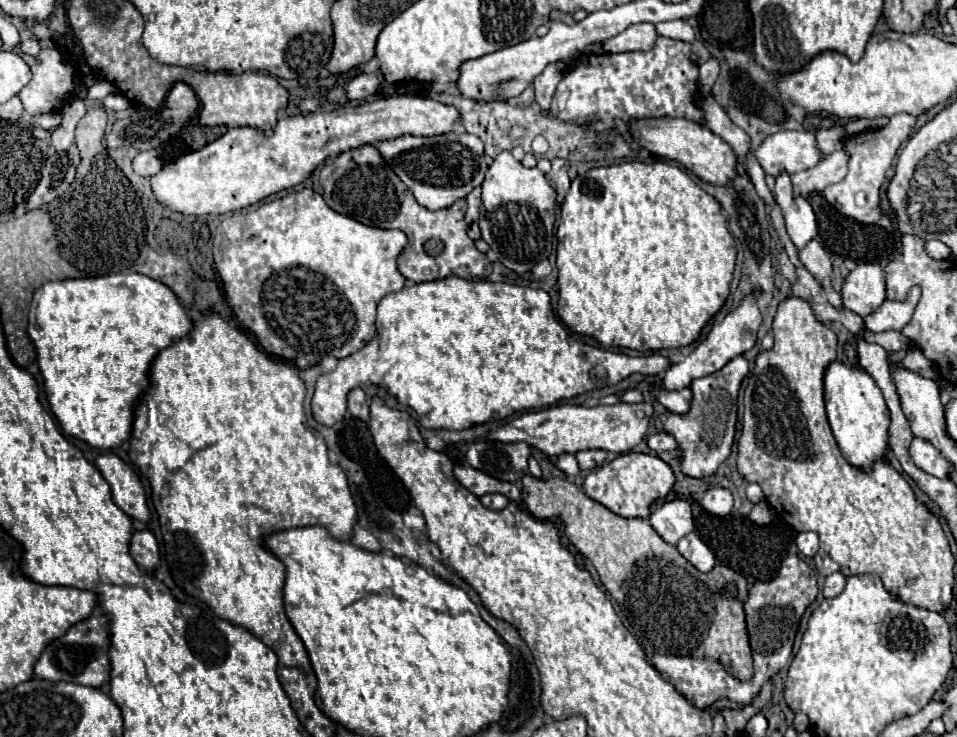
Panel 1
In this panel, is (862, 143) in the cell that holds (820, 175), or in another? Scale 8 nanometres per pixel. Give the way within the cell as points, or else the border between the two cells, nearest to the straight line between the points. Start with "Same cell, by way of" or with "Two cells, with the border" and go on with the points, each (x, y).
Two cells, with the border (822, 191), (827, 186), (831, 186), (831, 184), (841, 182), (847, 175), (850, 156), (844, 148)

